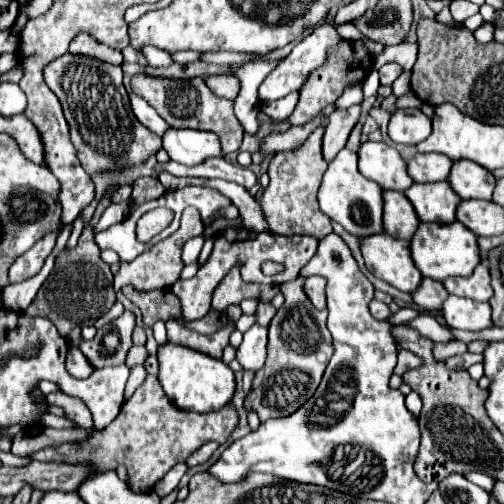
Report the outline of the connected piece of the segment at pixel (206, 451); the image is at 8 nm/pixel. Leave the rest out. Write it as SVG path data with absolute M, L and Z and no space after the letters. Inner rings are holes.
M208 442L208 444L204 444L200 450L196 450L192 456L188 456L188 460L186 460L186 464L188 466L198 466L198 464L204 464L214 452L216 452L216 448L218 448L220 444L216 444L216 442Z

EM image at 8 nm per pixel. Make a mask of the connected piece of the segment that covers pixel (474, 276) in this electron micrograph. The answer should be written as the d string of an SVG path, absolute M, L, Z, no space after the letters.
M478 264L476 270L462 278L448 278L442 282L442 286L454 294L454 296L464 296L472 298L478 302L488 302L492 298L492 286L490 286L490 274L486 272L486 264Z

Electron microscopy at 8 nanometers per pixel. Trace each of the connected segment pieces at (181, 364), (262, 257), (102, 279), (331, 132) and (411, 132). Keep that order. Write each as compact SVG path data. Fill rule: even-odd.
M166 342L158 346L158 382L164 388L168 400L184 410L194 412L214 412L224 408L234 396L234 372L222 362L188 346L178 346Z
M226 228L220 230L216 234L216 242L212 252L201 266L197 274L190 279L179 279L170 290L176 294L176 298L180 300L180 308L182 308L182 318L186 322L192 320L200 320L208 310L210 310L210 300L212 300L212 292L214 288L220 284L220 280L234 268L240 268L242 280L244 282L256 282L256 284L284 284L290 282L294 278L298 278L300 270L310 262L310 258L316 254L316 246L318 240L314 236L302 236L302 234L294 234L294 236L280 236L280 234L272 234L272 232L246 232L244 228ZM266 260L274 260L280 264L286 264L286 272L276 274L276 276L264 276L260 266Z
M94 212L90 224L84 228L76 248L72 248L72 250L64 248L56 256L54 270L50 272L48 280L42 284L34 302L26 308L26 314L30 314L30 316L50 318L62 336L68 336L68 332L76 326L92 326L116 302L116 292L112 288L114 276L110 272L110 266L100 258L100 248L94 242L94 226L100 220L100 216L102 214Z
M350 106L348 110L334 110L330 116L328 126L324 128L324 138L322 138L322 156L326 162L330 162L344 146L348 140L350 130L360 118L360 106Z
M396 110L388 124L388 136L398 144L418 144L432 132L430 118L420 110Z

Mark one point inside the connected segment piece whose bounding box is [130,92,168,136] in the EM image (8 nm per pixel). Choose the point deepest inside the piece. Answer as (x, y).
(146, 114)

